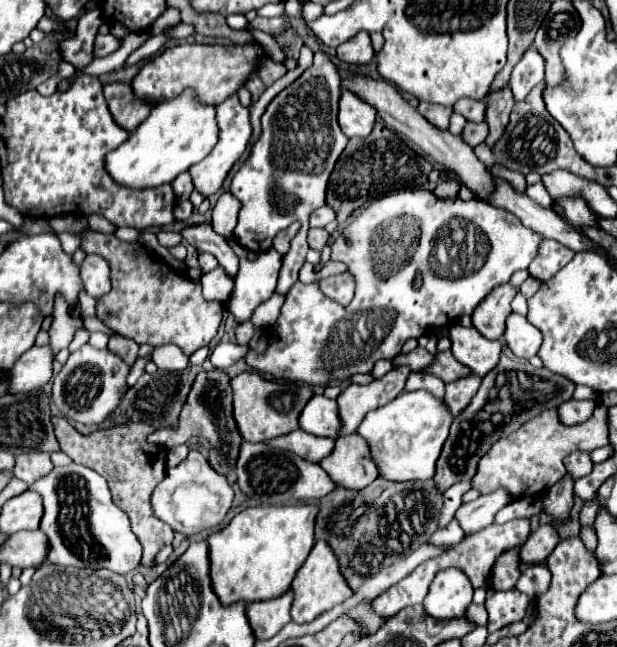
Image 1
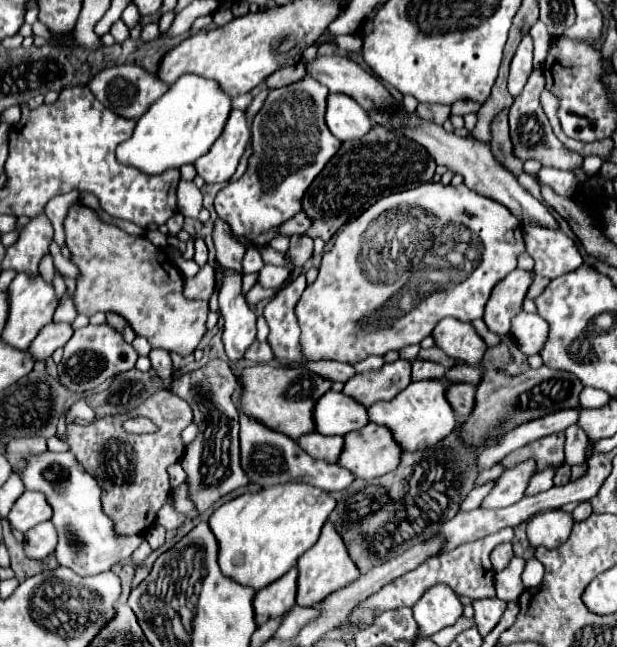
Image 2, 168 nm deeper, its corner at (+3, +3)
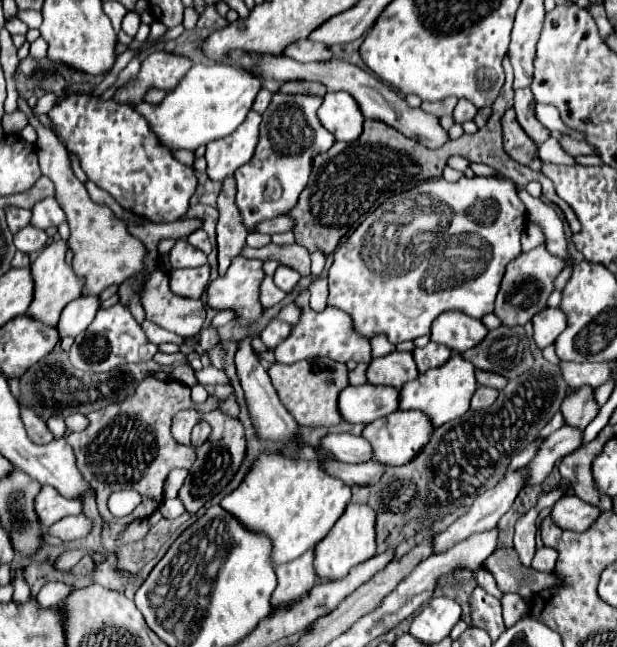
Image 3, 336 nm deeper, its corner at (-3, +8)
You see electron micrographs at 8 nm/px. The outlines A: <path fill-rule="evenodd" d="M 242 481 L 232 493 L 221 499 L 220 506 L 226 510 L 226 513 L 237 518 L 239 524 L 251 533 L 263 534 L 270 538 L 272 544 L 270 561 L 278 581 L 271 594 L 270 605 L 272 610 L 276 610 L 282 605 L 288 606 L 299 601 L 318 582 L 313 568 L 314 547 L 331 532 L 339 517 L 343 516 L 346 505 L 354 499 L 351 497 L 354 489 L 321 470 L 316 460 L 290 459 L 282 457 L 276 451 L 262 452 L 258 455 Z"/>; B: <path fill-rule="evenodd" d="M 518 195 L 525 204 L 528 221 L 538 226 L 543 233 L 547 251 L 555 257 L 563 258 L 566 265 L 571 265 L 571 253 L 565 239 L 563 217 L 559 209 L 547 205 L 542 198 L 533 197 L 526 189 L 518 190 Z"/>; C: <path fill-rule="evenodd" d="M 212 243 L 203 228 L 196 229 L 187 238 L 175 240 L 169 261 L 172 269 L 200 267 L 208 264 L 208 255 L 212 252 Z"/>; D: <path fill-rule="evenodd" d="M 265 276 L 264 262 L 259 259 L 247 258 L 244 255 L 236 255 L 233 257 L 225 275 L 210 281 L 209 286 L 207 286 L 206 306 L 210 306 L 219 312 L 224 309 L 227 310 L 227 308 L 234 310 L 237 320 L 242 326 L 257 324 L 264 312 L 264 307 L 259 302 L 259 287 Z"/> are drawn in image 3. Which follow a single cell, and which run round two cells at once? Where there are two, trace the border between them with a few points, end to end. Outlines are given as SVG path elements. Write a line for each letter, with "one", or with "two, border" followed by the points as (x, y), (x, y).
A: two, border (313, 550), (308, 549), (300, 556), (286, 563), (274, 566)
B: one
C: two, border (185, 239), (196, 247), (207, 255)
D: one

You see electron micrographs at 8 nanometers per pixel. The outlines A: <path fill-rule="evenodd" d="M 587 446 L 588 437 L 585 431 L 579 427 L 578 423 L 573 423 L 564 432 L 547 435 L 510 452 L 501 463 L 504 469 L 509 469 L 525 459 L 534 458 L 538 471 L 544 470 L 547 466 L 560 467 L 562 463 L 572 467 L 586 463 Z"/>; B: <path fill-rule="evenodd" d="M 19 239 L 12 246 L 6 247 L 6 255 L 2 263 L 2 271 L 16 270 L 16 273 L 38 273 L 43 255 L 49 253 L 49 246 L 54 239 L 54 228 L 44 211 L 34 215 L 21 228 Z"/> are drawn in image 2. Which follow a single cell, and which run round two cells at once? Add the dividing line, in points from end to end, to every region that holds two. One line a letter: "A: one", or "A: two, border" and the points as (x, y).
A: two, border (564, 432), (563, 447), (564, 462)
B: one

